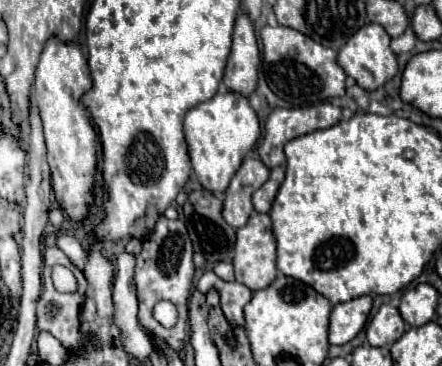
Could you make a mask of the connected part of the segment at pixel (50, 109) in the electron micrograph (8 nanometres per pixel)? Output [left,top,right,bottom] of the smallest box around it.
[34,38,98,222]

